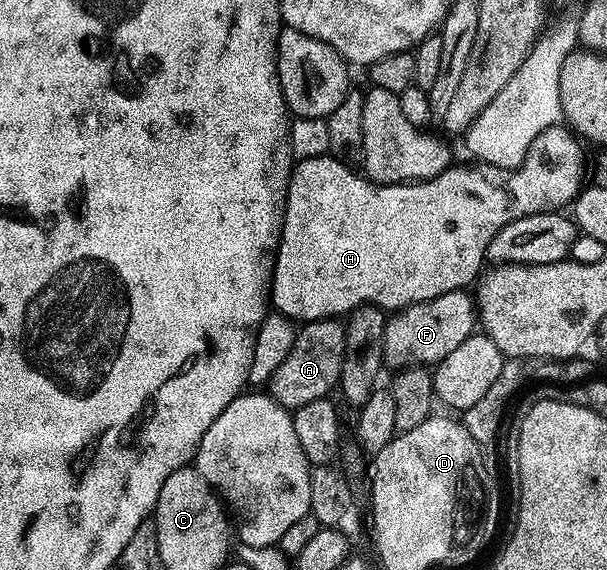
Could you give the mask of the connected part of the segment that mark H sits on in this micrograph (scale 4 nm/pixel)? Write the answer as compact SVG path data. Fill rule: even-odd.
M557 126L545 130L531 144L525 160L520 167L513 171L506 171L494 165L481 162L469 162L445 168L439 176L421 182L407 182L404 184L375 184L366 179L365 175L353 172L349 163L335 160L333 156L317 156L307 160L298 160L290 174L290 185L286 191L286 213L282 219L282 236L278 240L278 250L274 253L274 271L270 278L268 289L269 299L272 301L276 312L291 322L309 322L313 320L328 320L342 318L359 308L361 304L372 304L383 310L401 310L428 302L440 294L448 294L459 290L466 290L479 279L486 260L486 247L488 242L506 224L531 216L537 212L548 212L561 209L561 204L569 205L584 188L582 182L582 156L574 142L575 135L564 126Z

